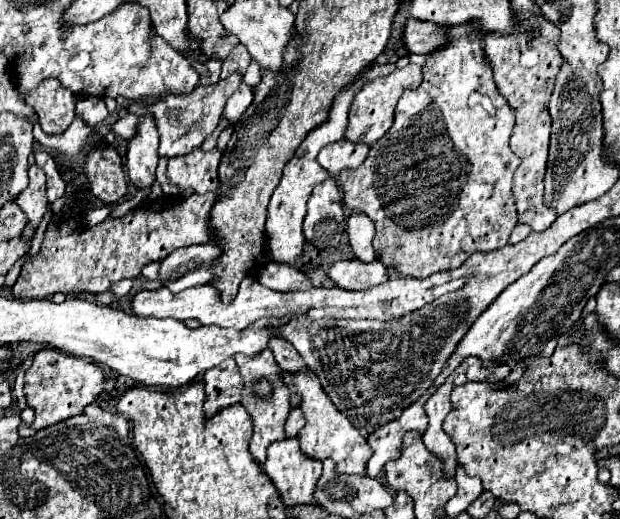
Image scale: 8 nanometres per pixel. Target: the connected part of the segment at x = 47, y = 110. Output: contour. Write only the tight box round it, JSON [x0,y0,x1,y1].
[25,77,75,135]

